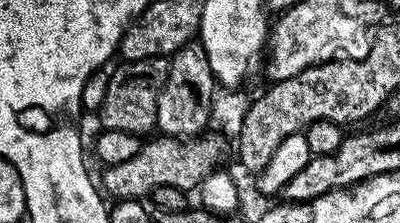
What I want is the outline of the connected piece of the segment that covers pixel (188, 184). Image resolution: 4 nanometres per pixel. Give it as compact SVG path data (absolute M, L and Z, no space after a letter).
M205 132L189 139L156 136L148 140L153 140L153 142L145 141L140 150L130 157L130 160L114 164L104 170L103 193L112 200L125 198L144 200L152 195L154 188L159 186L195 191L203 186L205 180L219 167L216 165L224 154L223 140L212 133Z

